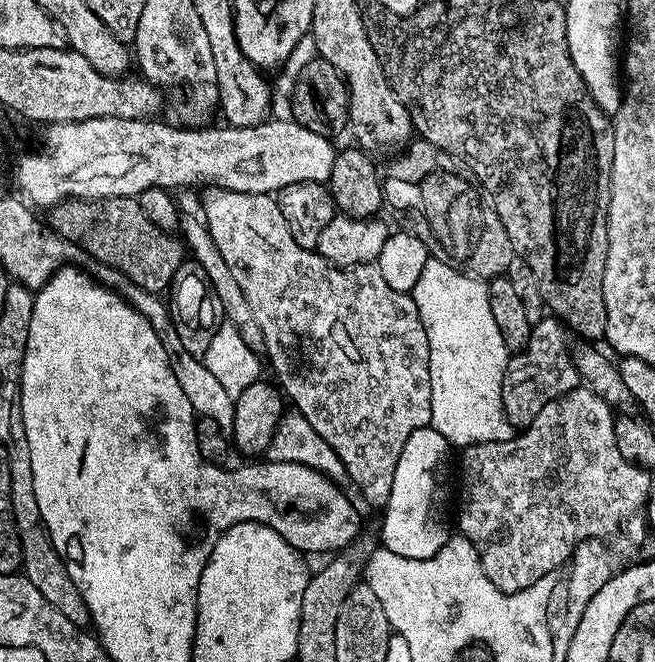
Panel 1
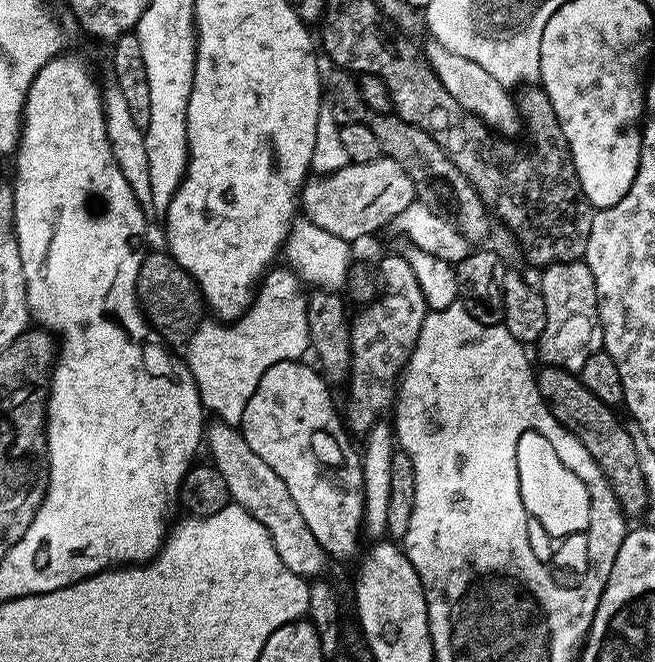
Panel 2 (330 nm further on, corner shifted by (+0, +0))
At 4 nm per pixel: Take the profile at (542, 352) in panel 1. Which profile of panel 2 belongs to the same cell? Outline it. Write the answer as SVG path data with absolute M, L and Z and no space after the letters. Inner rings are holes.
M583 260L550 264L543 269L538 287L546 302L546 330L538 341L540 364L549 368L565 368L578 374L586 366L590 354L604 347L604 327L600 321L600 295L594 286L594 274Z

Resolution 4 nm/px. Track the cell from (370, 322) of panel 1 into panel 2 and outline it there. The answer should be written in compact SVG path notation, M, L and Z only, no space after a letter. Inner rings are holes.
M407 255L388 256L379 261L380 272L383 276L383 287L386 291L373 301L372 304L361 307L357 316L351 317L352 333L352 370L346 381L348 388L348 416L346 412L346 427L349 433L367 434L374 425L381 423L384 411L393 407L398 391L398 381L416 349L416 343L422 330L422 322L428 317L430 311L426 298L420 289L418 278L414 274L414 266L410 266Z

